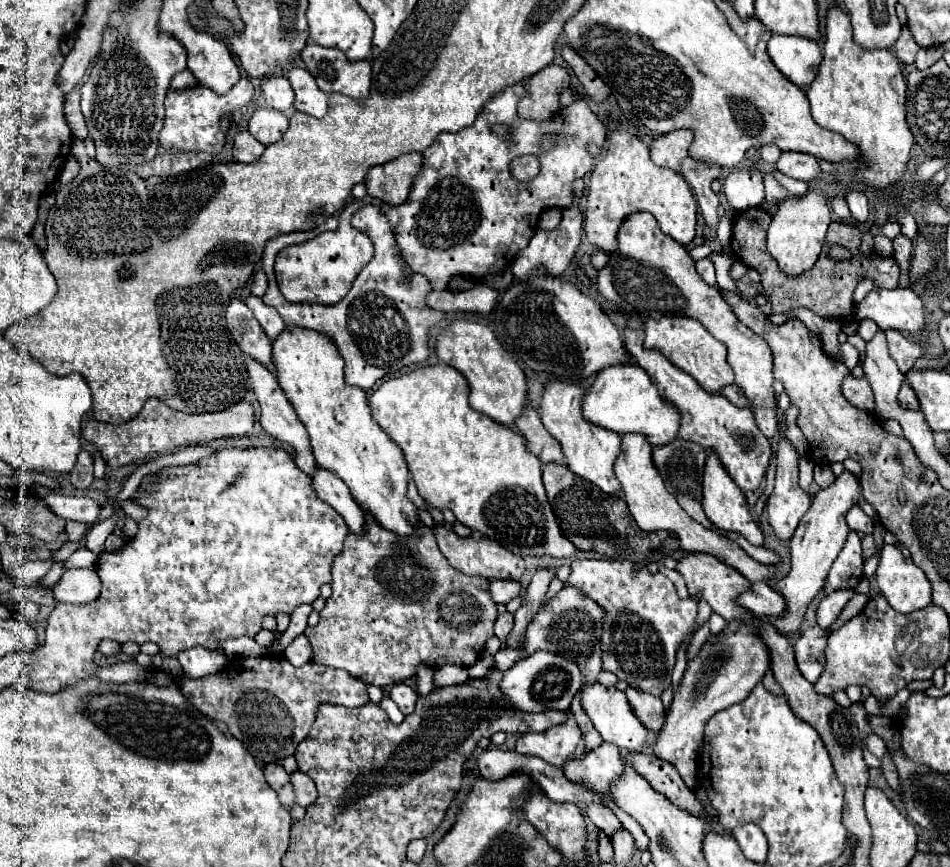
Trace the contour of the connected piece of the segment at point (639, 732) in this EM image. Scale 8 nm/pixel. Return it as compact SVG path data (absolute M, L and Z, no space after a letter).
M583 683L581 705L583 705L583 711L589 715L589 719L593 721L595 729L601 733L603 741L615 743L623 751L631 751L631 753L641 751L643 745L647 743L649 731L639 723L639 719L635 717L635 713L629 709L625 693L621 693L617 687L605 687L601 683L593 683L593 685Z

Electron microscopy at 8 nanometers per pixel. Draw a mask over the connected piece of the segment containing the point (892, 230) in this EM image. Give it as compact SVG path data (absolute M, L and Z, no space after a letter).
M888 221L883 227L872 230L875 236L882 235L893 240L901 234L900 225L897 222Z

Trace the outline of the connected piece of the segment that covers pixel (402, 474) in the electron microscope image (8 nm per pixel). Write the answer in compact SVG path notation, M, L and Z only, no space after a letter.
M287 329L273 341L273 363L279 385L293 405L299 421L307 427L311 437L311 447L315 461L321 469L335 473L351 491L355 503L365 509L383 529L391 529L391 533L399 535L417 535L419 513L417 507L407 499L407 483L409 483L409 469L405 455L397 443L393 443L373 421L371 409L367 403L367 395L363 389L349 387L343 381L343 361L333 341L321 333L311 329Z

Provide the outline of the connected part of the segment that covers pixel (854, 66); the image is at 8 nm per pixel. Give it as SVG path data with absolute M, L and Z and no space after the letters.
M831 7L827 13L823 61L815 81L807 89L811 115L821 127L841 133L849 143L859 147L863 165L857 169L855 179L877 191L895 185L903 177L915 145L913 133L905 119L905 95L907 85L897 57L889 49L865 51L857 47L849 15Z

